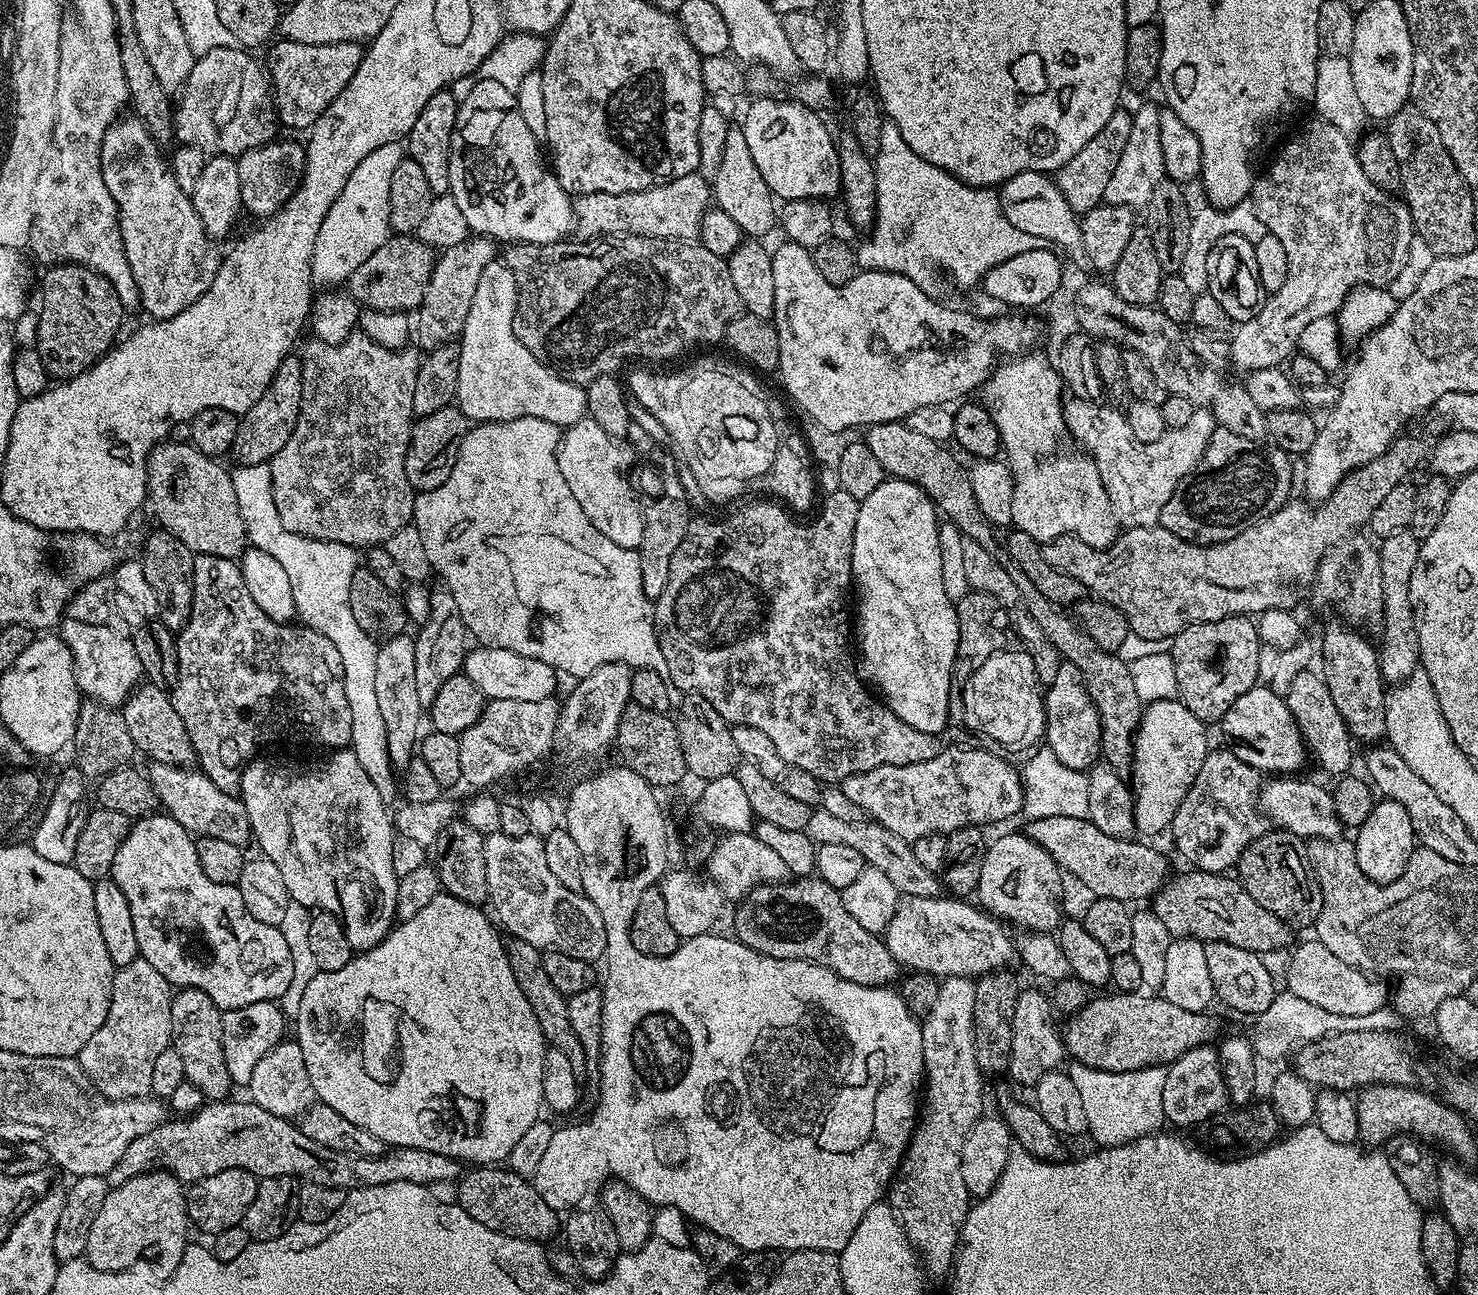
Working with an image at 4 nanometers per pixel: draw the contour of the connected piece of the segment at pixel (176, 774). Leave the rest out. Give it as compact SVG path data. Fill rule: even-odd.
M152 762L147 765L148 781L154 786L159 807L167 815L178 822L193 837L222 838L222 842L230 842L242 849L249 847L252 840L252 827L246 818L244 802L239 795L231 796L226 790L218 790L210 778L199 770L191 767L179 768L176 764L160 764ZM193 771L193 772L192 772Z

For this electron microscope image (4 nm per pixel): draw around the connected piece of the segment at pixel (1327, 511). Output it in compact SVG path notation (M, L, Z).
M1397 435L1385 452L1370 462L1347 472L1342 482L1320 503L1313 506L1303 499L1289 499L1279 507L1246 528L1242 534L1221 544L1191 544L1178 534L1161 528L1129 528L1109 548L1095 548L1071 534L1046 540L1040 544L1040 553L1054 570L1070 574L1095 599L1114 606L1126 618L1128 631L1140 640L1171 641L1183 628L1202 622L1218 622L1227 616L1259 614L1266 610L1296 610L1303 600L1309 599L1316 571L1324 555L1336 545L1344 543L1360 527L1371 521L1374 510L1394 486L1409 479L1408 472L1425 463L1430 448L1416 436Z

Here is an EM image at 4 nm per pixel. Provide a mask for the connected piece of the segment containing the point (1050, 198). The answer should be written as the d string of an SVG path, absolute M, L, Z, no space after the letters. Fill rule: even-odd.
M1024 171L1015 175L1001 185L998 195L1004 217L1016 229L1053 245L1074 249L1079 247L1081 240L1079 217L1047 173Z

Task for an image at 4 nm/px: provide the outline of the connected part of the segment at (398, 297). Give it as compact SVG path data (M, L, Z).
M395 233L358 266L347 282L347 291L365 309L403 313L415 311L428 290L435 257L435 251L414 234Z

